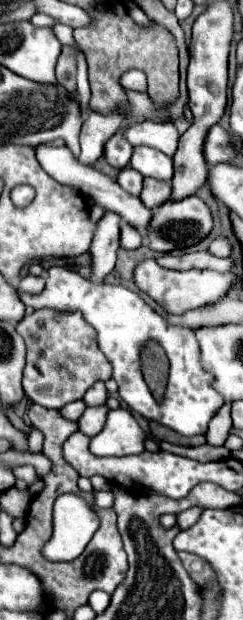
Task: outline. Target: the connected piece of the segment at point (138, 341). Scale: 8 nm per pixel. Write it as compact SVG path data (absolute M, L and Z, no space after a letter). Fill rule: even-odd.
M63 266L49 268L47 286L41 294L29 296L21 292L21 300L25 306L35 310L63 310L63 312L81 312L85 322L97 332L97 344L113 366L113 378L119 384L119 396L133 412L139 412L147 420L157 420L183 436L205 434L209 418L223 406L223 396L211 386L207 372L201 366L199 344L195 340L193 330L185 326L169 324L163 316L159 316L139 294L111 284L95 284L77 272L71 272ZM147 342L157 342L171 362L169 384L161 404L151 396L149 386L143 380L141 372L141 350Z

